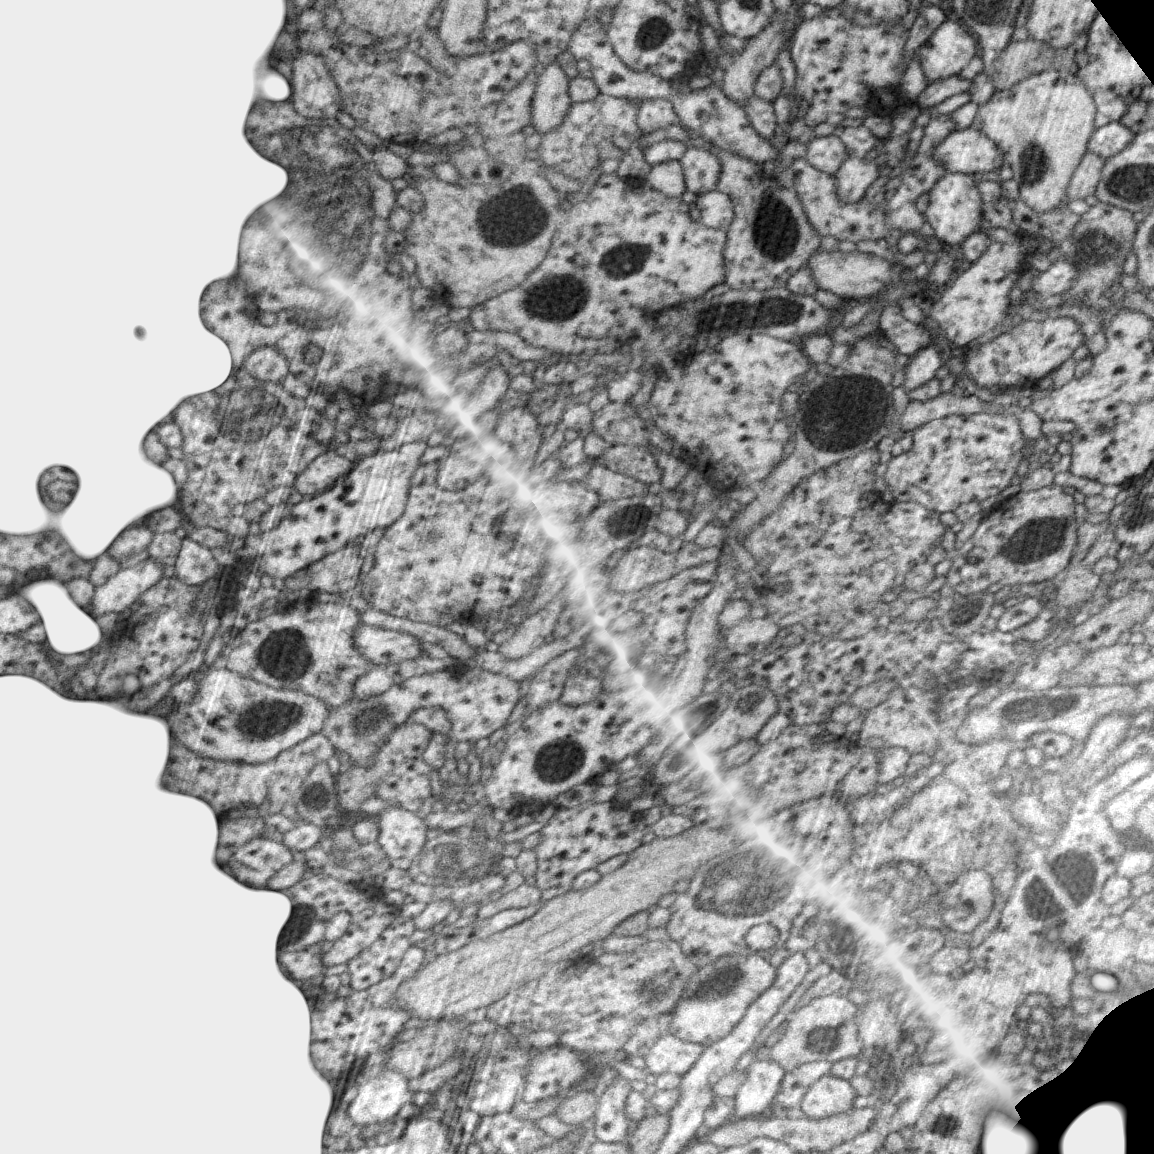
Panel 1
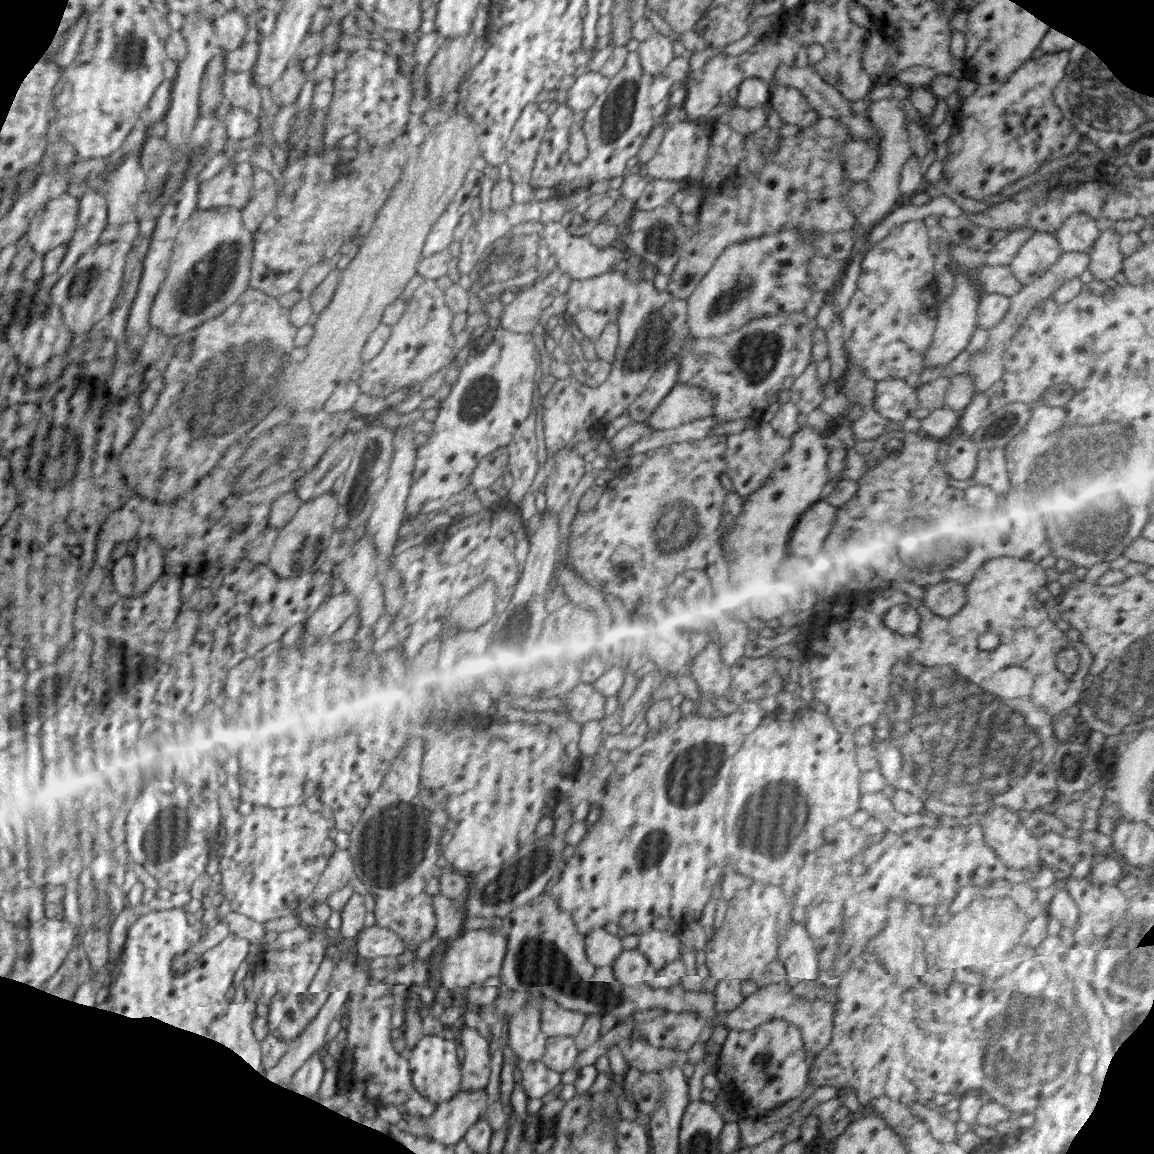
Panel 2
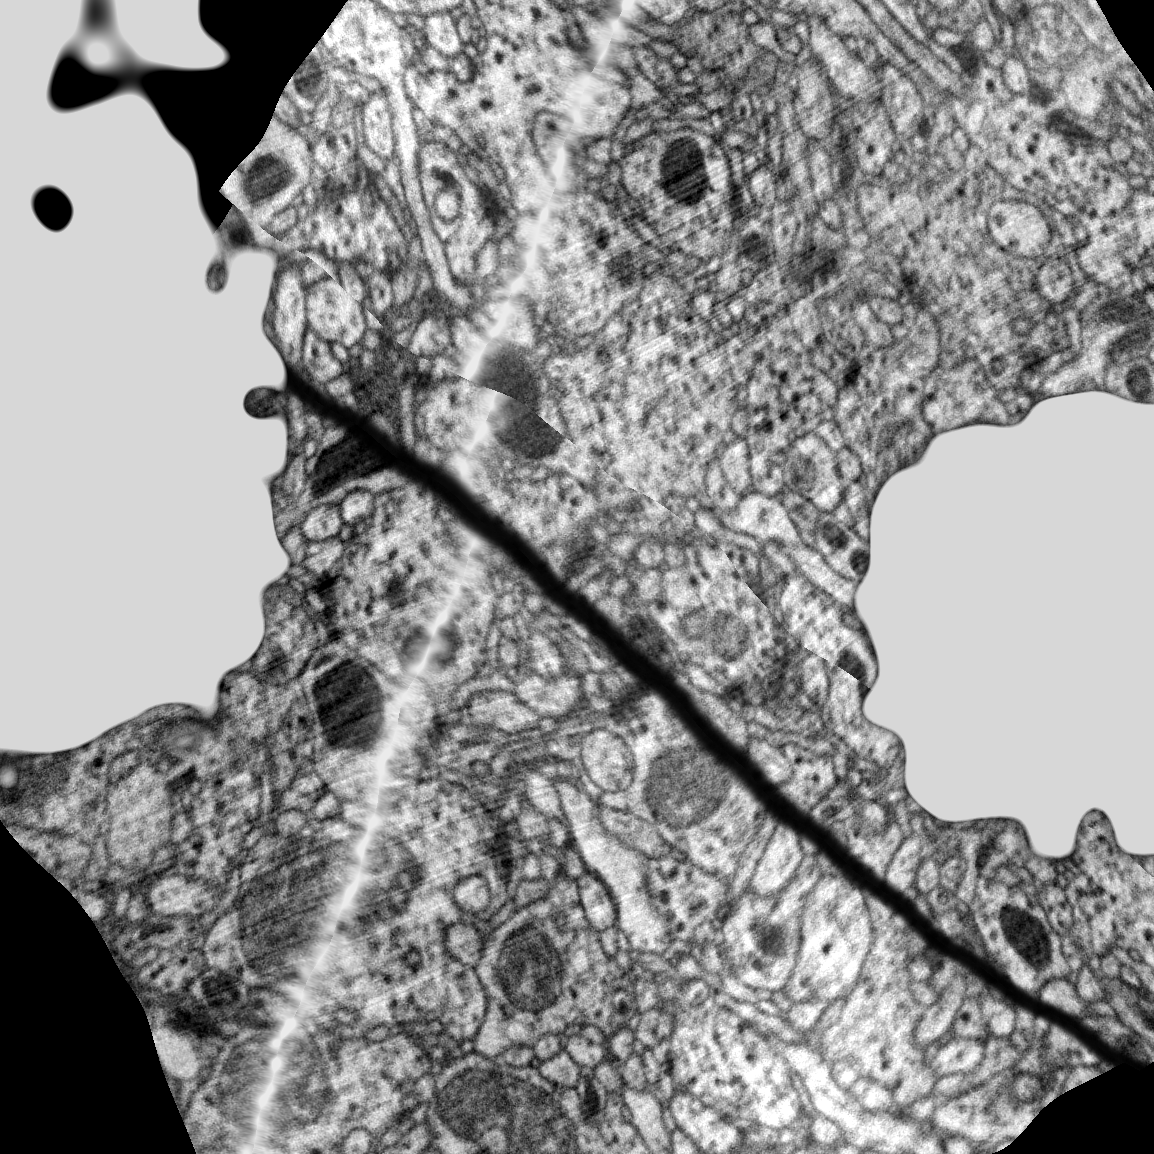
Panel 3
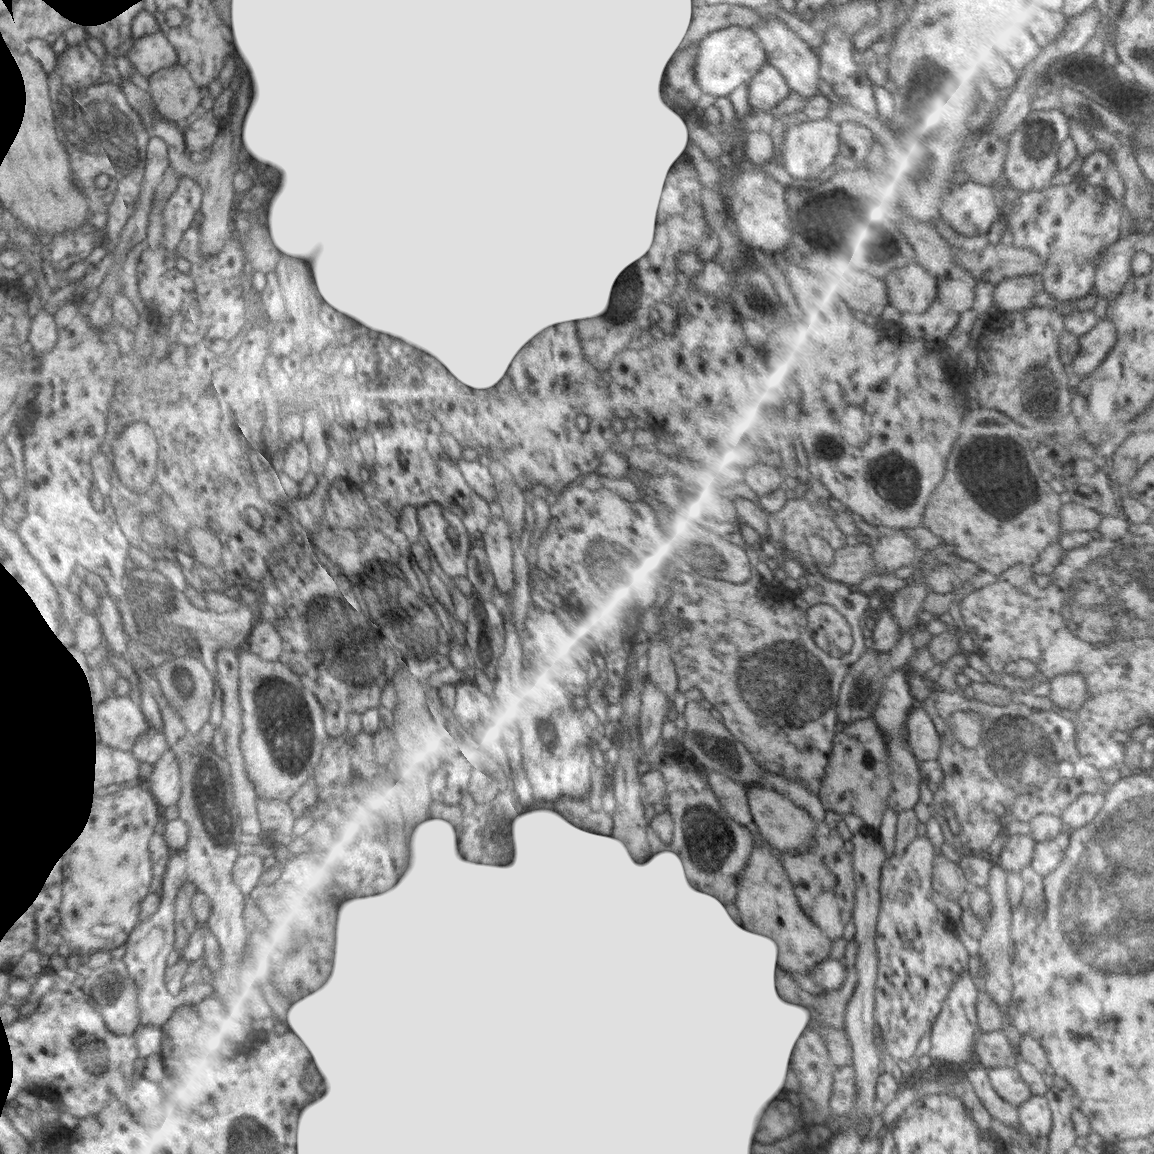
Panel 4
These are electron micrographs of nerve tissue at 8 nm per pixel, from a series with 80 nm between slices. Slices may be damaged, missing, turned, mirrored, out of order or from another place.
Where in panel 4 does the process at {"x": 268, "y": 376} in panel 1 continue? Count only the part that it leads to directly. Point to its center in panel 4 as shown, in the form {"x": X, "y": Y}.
{"x": 1068, "y": 692}

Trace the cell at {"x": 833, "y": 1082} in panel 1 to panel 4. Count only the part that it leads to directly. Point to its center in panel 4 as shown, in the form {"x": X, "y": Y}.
{"x": 119, "y": 723}

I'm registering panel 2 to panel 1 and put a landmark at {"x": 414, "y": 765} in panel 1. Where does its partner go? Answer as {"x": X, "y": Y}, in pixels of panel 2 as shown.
{"x": 592, "y": 324}

